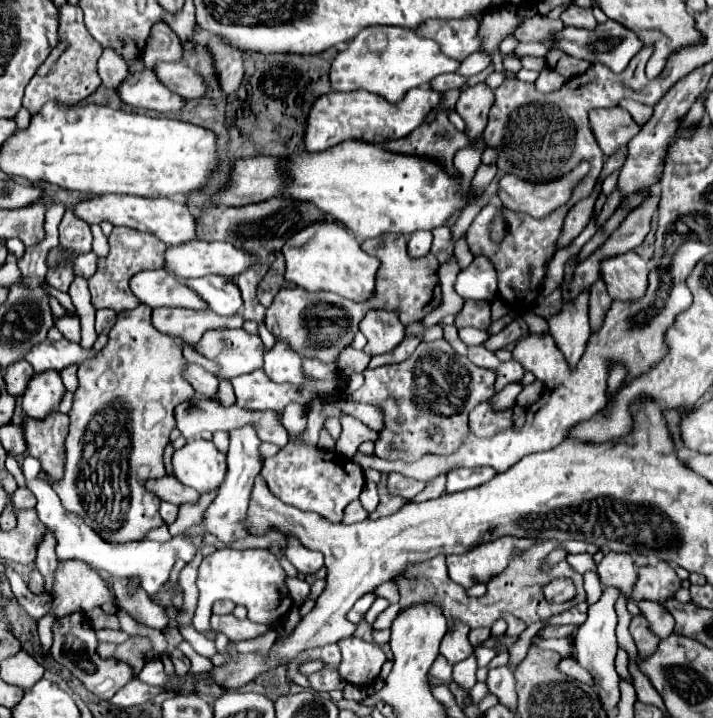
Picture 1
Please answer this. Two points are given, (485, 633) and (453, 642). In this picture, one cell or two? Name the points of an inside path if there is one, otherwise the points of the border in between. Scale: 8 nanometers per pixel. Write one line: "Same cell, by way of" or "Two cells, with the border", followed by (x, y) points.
Two cells, with the border (472, 629), (468, 634), (468, 640), (470, 641), (470, 644), (473, 646), (474, 650)

